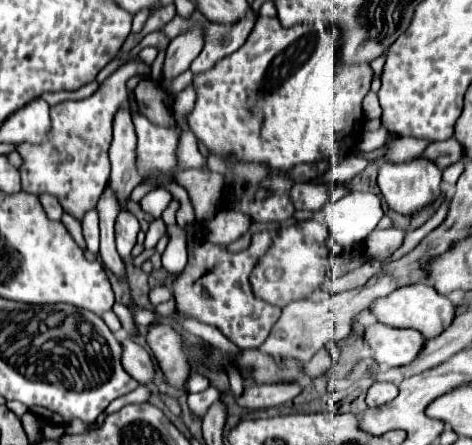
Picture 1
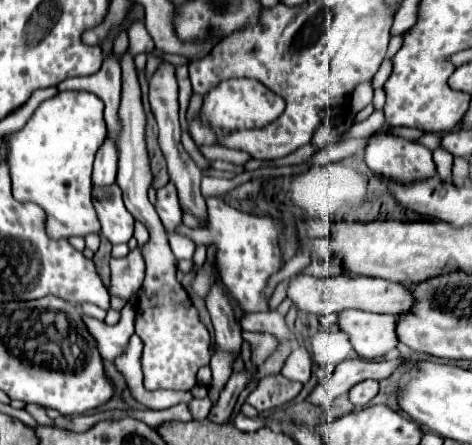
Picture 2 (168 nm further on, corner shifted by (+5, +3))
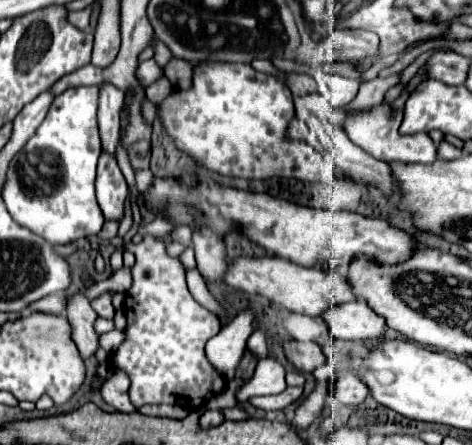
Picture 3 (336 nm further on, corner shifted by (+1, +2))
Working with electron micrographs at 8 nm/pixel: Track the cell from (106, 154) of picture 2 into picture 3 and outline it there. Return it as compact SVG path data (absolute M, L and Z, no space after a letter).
M100 85L100 105L98 105L98 125L102 137L102 149L116 157L116 147L120 141L120 109L124 105L124 93L112 85Z

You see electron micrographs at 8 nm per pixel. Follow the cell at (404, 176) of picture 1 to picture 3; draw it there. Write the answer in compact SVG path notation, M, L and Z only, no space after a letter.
M378 105L370 111L362 111L352 117L344 117L342 127L346 129L348 137L362 147L368 155L372 155L378 161L400 161L400 163L434 163L436 161L436 145L426 133L414 133L414 135L402 135L400 133L400 121L402 121L402 109L392 111L388 105Z

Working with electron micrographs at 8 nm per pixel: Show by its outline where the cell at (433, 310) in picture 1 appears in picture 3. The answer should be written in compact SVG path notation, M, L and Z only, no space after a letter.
M240 257L240 259L236 259L232 263L232 269L228 269L228 285L242 289L246 293L262 295L292 313L302 313L302 315L310 315L310 317L322 315L332 305L360 299L352 291L348 277L342 275L340 271L330 271L330 269L320 269L320 267L308 269L308 267L300 267L292 261L280 259L280 257L264 257L264 259Z

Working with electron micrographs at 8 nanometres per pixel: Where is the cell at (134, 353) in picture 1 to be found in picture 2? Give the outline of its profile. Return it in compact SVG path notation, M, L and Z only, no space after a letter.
M128 302L122 308L120 322L114 326L108 326L96 318L84 316L84 324L88 332L92 332L92 338L96 340L96 348L104 360L114 360L118 354L124 352L128 338L134 334L134 306Z

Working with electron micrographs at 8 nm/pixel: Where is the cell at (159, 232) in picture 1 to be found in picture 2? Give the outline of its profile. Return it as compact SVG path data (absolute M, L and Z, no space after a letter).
M132 250L124 258L110 260L110 286L108 292L116 298L130 300L132 294L136 294L144 280L144 260L140 256L140 250Z

